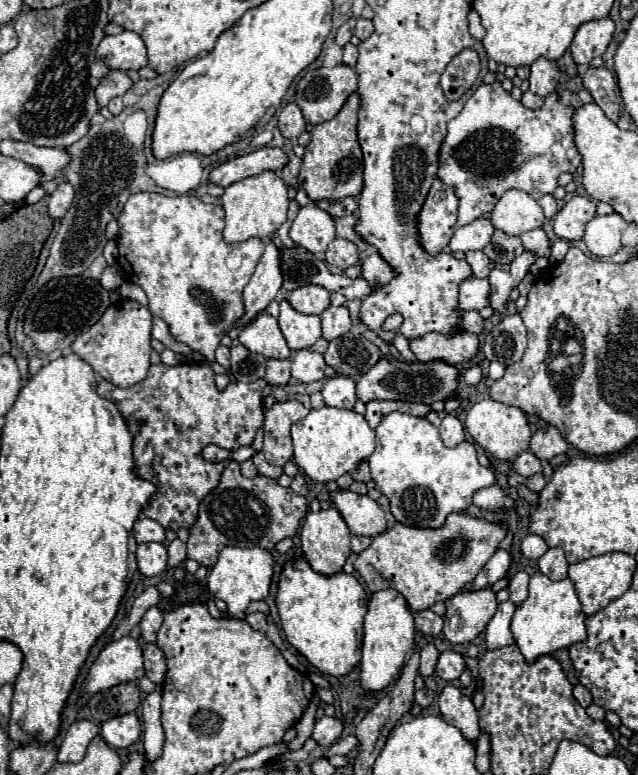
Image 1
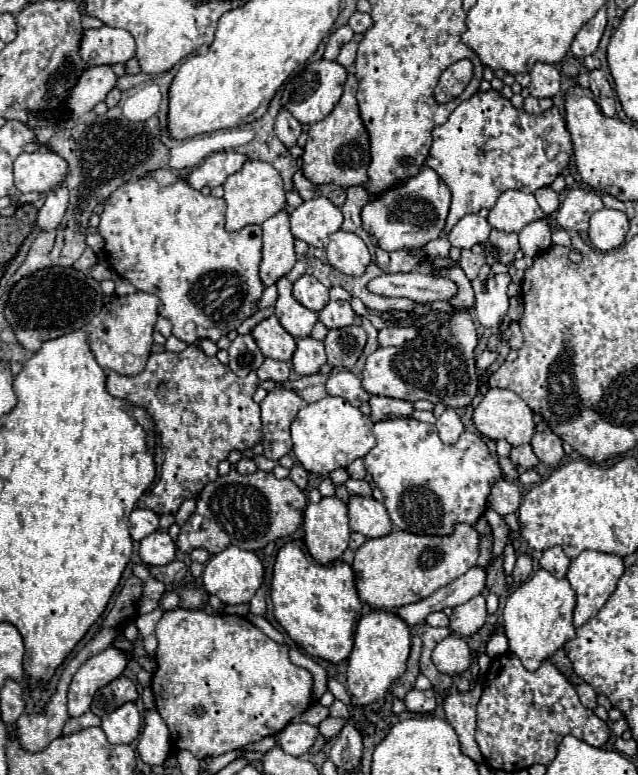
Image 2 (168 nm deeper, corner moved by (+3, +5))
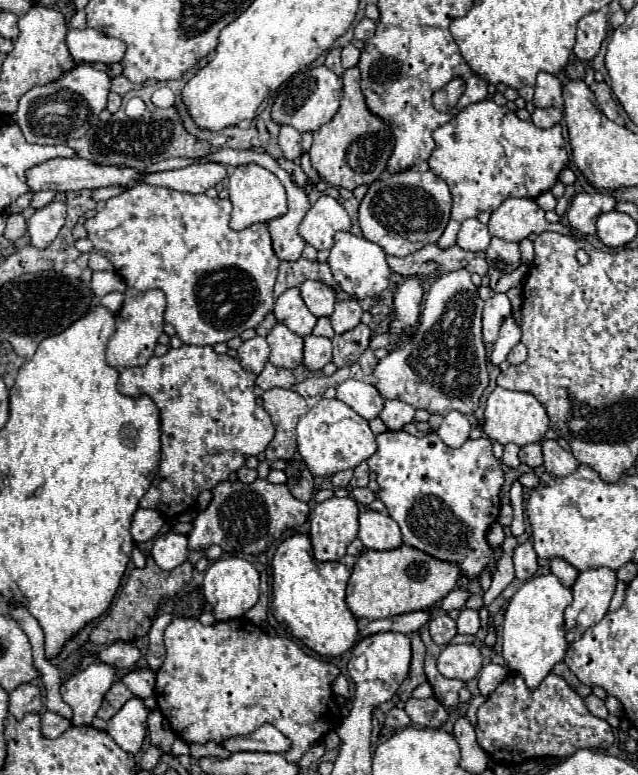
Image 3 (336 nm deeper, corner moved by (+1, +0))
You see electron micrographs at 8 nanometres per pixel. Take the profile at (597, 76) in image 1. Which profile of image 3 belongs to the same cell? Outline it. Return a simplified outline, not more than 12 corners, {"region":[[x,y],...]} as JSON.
{"region":[[603,81],[595,85],[593,93],[601,109],[615,121],[617,101],[611,87]]}

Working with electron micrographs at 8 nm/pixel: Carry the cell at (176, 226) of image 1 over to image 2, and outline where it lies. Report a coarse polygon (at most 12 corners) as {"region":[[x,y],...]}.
{"region":[[187,182],[119,186],[99,216],[117,274],[185,344],[259,308],[261,226]]}

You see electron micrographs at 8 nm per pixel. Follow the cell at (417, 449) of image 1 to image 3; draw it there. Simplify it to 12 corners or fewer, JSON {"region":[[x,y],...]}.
{"region":[[377,435],[405,545],[477,577],[505,479],[487,437]]}

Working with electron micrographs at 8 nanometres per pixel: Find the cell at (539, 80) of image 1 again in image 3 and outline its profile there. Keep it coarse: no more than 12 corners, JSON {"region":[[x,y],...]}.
{"region":[[539,73],[535,107],[563,107],[561,81]]}

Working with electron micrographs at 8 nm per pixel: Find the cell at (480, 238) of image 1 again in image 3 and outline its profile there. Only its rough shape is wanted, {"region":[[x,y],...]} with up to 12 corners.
{"region":[[477,219],[463,221],[457,245],[471,253],[487,251],[491,235]]}

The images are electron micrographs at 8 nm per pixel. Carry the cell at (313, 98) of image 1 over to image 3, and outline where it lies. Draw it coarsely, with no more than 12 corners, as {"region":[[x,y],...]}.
{"region":[[325,65],[289,79],[271,117],[299,133],[329,123],[343,81]]}

